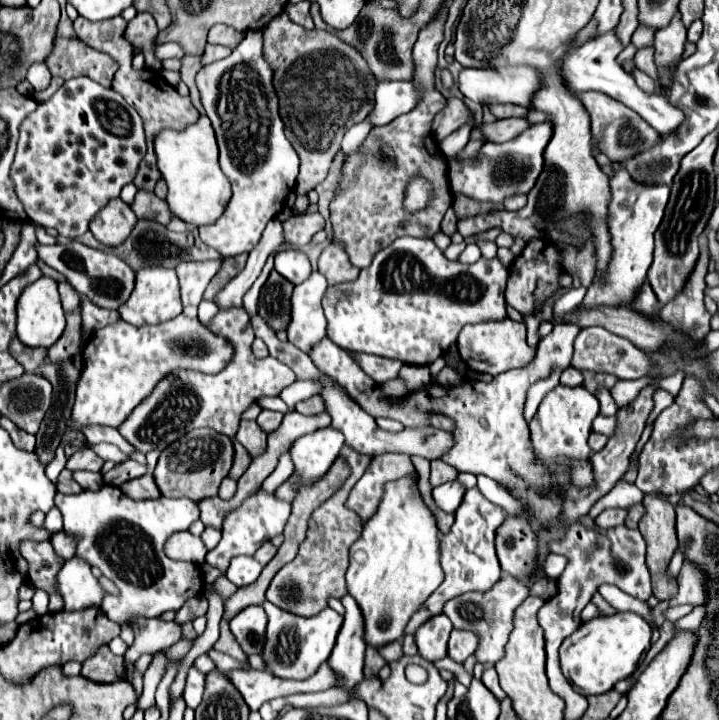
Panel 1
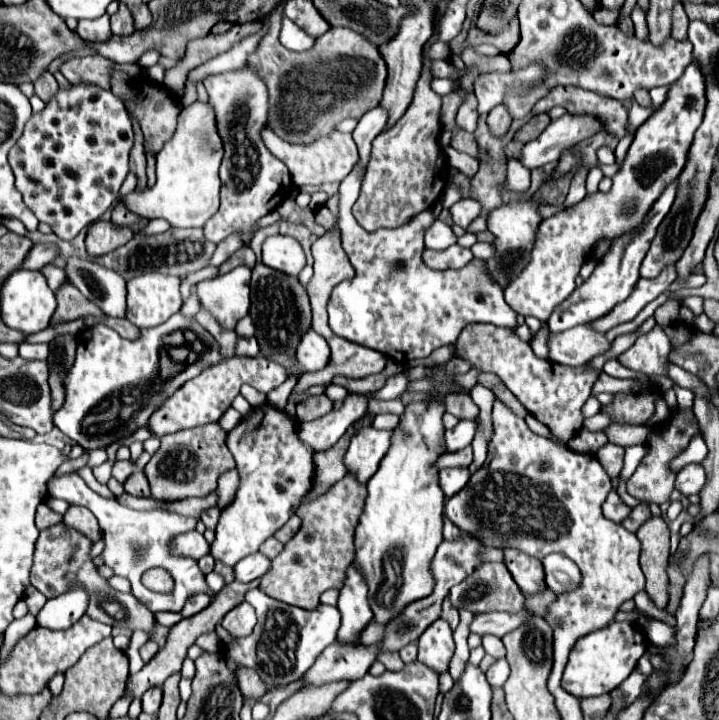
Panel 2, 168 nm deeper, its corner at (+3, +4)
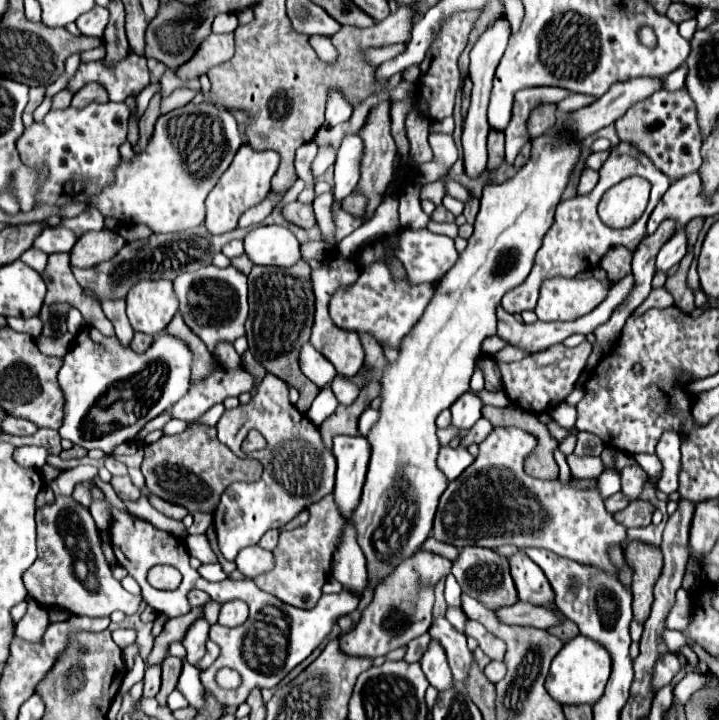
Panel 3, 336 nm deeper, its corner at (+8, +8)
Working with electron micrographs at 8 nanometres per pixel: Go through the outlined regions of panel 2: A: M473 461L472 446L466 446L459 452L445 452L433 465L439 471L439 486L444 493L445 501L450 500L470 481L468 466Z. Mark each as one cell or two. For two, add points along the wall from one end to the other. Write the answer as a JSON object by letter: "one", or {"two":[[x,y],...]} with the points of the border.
{"A":{"two":[[466,467],[446,467],[439,471]]}}

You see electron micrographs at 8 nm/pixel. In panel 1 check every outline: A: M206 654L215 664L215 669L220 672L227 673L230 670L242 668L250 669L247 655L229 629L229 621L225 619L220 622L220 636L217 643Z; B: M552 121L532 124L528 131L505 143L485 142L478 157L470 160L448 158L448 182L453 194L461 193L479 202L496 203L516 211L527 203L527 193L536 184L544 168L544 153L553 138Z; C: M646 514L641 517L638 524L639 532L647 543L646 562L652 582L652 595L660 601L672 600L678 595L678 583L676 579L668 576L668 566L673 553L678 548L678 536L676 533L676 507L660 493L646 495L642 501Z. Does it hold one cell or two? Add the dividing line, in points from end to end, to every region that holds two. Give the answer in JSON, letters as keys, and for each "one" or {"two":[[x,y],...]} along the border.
{"A":{"two":[[213,649],[227,653],[243,667]]},"B":{"two":[[525,195],[521,192],[515,193],[508,196],[500,205]]},"C":"one"}

